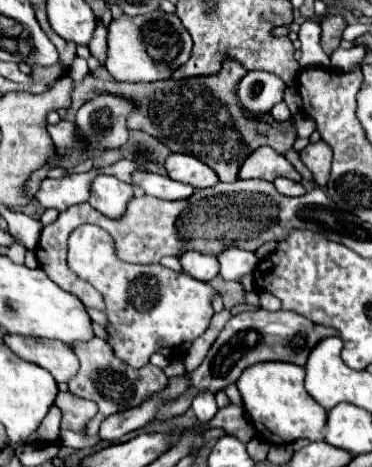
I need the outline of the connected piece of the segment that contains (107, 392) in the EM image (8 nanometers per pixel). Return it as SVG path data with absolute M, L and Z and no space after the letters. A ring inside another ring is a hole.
M92 337L92 341L84 341L80 345L70 345L76 353L76 357L80 359L80 369L78 373L68 381L68 391L74 393L74 397L84 397L84 399L92 399L98 403L100 411L96 413L96 417L88 423L88 429L84 431L86 437L92 437L98 433L100 423L120 411L138 407L144 403L144 399L150 399L154 393L162 391L168 385L168 377L162 373L162 369L154 367L154 365L144 365L140 369L132 369L128 363L120 361L110 345L104 339Z

